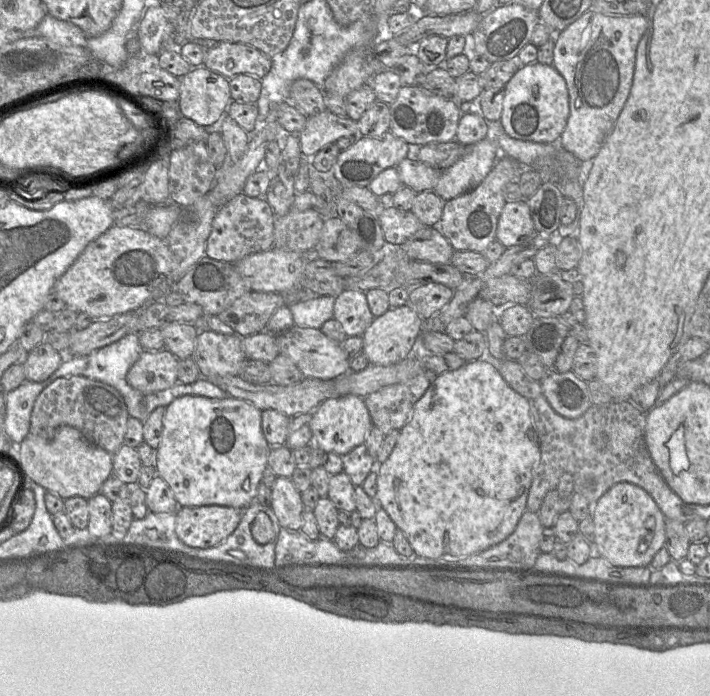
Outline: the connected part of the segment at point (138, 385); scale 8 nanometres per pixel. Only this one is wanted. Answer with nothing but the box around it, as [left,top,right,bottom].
[127,349,179,394]

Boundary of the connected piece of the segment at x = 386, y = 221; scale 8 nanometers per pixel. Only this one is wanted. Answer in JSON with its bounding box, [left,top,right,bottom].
[378,207,431,249]

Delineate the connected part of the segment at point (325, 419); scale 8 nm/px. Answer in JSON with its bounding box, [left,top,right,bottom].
[310,394,372,456]

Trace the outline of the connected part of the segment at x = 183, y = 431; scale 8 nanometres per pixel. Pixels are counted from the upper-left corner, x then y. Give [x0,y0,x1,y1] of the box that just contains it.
[156,395,272,509]

